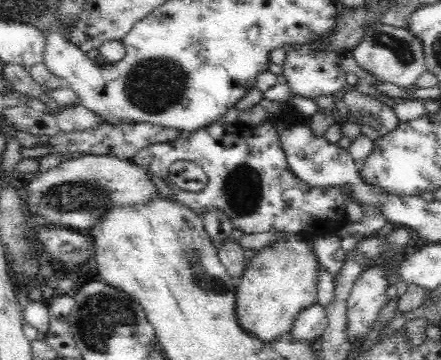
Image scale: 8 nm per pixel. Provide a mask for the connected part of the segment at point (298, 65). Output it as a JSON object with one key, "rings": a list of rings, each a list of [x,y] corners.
{"rings":[[[324,37],[315,40],[313,45],[306,45],[299,49],[291,50],[285,54],[282,64],[282,73],[288,80],[288,86],[293,92],[301,97],[314,98],[323,94],[331,94],[346,86],[346,75],[337,69],[337,55],[333,53],[323,53],[321,44]]]}

